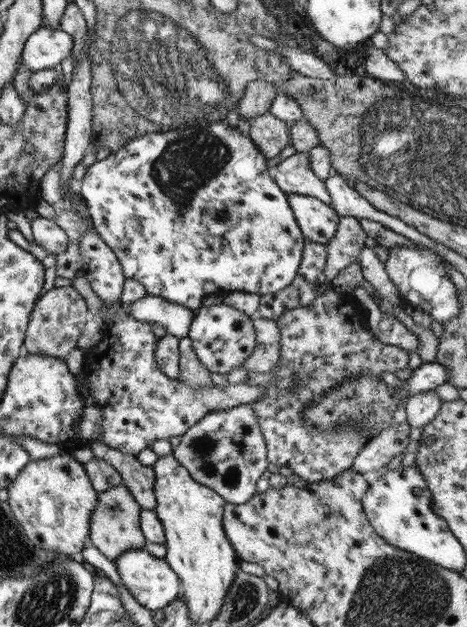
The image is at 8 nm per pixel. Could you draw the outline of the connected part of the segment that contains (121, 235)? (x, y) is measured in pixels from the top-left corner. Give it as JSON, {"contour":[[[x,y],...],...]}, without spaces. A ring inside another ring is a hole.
{"contour":[[[225,120],[202,122],[130,139],[120,149],[106,156],[104,160],[95,161],[86,168],[86,173],[80,182],[79,195],[88,208],[94,230],[118,259],[125,278],[138,282],[148,295],[188,307],[196,312],[202,307],[201,302],[204,298],[216,292],[246,292],[256,294],[260,298],[263,295],[272,296],[292,283],[301,261],[305,239],[297,226],[286,194],[282,193],[274,183],[266,167],[266,161],[266,157],[256,149],[256,144],[248,135],[242,135],[236,128],[228,127]]]}

